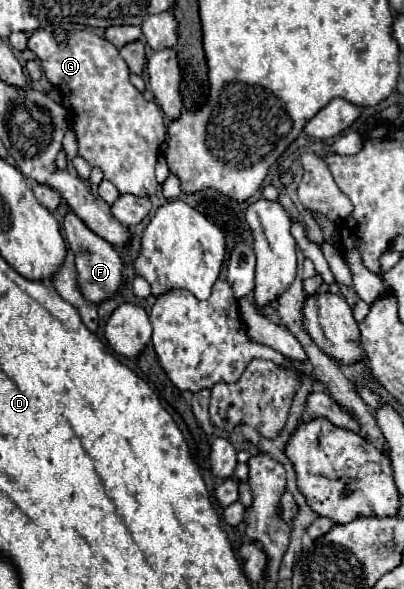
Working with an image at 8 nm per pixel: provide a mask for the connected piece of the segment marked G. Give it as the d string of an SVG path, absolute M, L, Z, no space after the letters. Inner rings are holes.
M37 29L29 37L29 49L39 57L47 79L59 85L63 95L69 99L73 109L73 129L79 139L79 155L89 161L91 167L101 167L105 179L109 179L119 193L131 193L139 197L149 197L157 189L155 163L159 155L159 145L167 137L167 127L163 111L155 101L145 101L143 93L137 91L129 81L129 67L119 55L119 51L107 41L89 31L73 31L67 43L57 43L49 29Z

